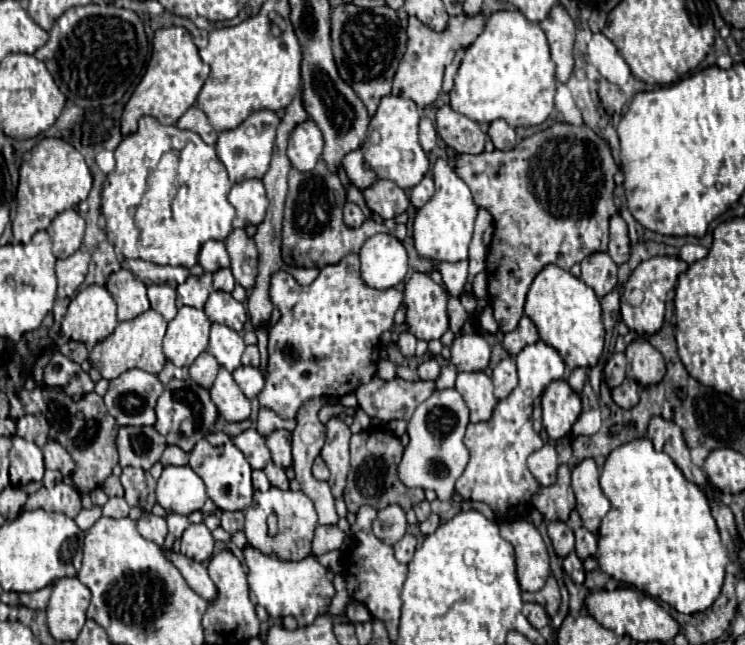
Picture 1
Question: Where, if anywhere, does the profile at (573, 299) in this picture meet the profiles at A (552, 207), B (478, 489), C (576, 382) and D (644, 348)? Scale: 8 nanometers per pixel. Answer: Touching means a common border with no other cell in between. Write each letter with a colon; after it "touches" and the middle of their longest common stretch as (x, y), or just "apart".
A: touches (535, 277)
B: touches (557, 352)
C: touches (578, 367)
D: apart

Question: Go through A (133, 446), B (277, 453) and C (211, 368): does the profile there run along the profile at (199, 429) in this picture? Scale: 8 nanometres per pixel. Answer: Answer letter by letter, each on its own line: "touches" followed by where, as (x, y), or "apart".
A: touches (161, 435)
B: apart
C: touches (197, 383)

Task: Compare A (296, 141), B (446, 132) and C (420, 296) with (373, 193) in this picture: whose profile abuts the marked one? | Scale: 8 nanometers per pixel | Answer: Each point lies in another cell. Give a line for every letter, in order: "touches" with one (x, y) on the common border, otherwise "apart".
A: apart
B: apart
C: apart

